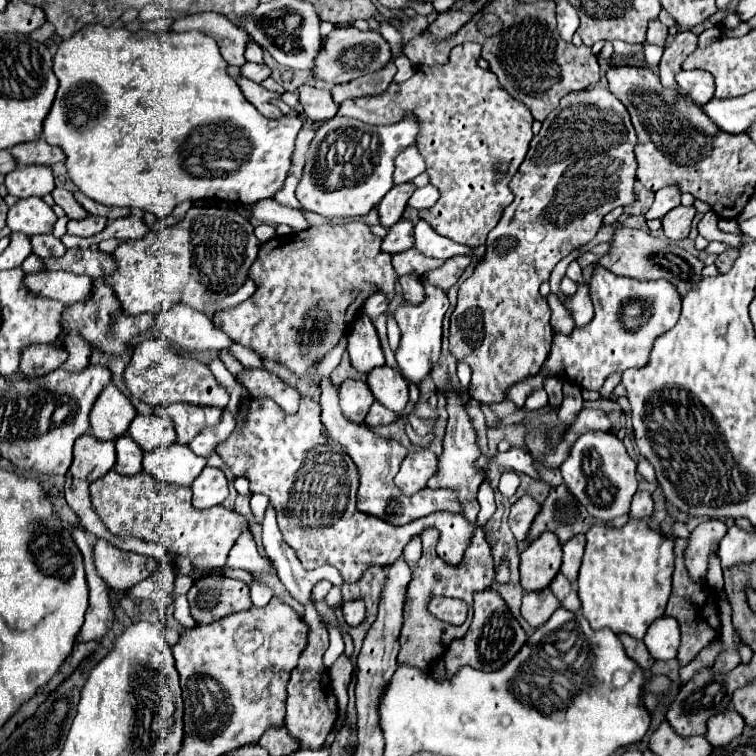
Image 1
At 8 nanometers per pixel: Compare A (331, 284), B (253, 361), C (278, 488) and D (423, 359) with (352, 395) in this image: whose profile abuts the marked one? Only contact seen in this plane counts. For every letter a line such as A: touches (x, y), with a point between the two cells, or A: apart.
A: apart
B: apart
C: apart
D: apart

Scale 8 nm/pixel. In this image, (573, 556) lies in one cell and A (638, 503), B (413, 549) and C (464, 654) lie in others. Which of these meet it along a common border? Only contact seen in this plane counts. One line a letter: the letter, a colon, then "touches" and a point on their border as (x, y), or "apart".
A: apart
B: apart
C: apart

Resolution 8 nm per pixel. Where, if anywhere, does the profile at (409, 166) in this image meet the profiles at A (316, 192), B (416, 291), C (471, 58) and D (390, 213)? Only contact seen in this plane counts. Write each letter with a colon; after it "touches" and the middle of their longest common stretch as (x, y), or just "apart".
A: touches (395, 158)
B: apart
C: touches (421, 155)
D: touches (402, 183)

